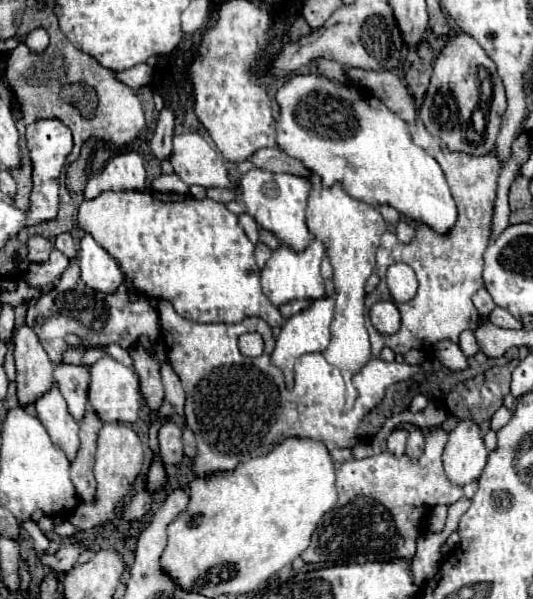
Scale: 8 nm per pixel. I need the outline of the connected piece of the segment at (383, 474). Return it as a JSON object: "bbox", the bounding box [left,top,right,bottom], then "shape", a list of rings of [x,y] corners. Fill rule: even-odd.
{"bbox":[301,430,463,564],"shape":[[[433,430],[425,440],[425,452],[419,460],[381,452],[363,460],[347,460],[337,466],[337,504],[321,518],[311,546],[301,554],[303,562],[365,564],[387,562],[393,558],[413,558],[417,536],[423,534],[427,508],[453,504],[463,496],[463,488],[447,480],[441,464],[441,452],[447,432]]]}

